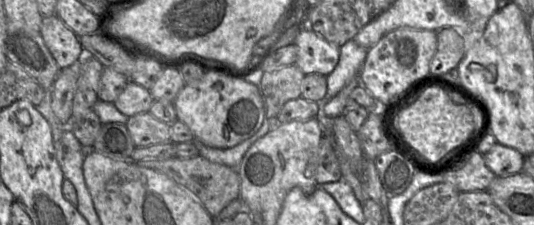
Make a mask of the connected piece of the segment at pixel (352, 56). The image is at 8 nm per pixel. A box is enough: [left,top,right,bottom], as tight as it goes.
[319,41,367,112]

